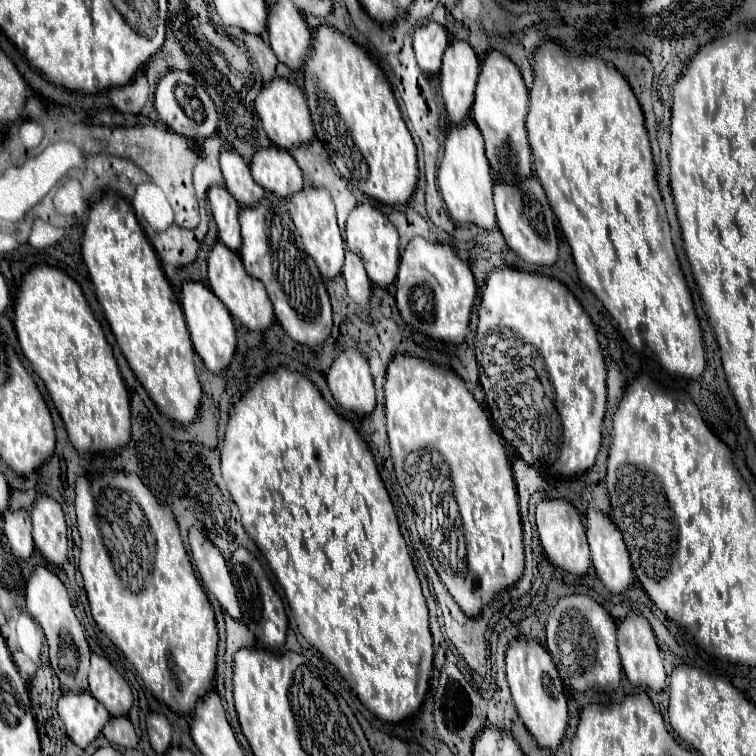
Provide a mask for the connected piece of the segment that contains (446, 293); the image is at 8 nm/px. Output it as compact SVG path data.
M421 237L411 239L401 255L399 275L395 283L395 299L403 319L415 325L417 331L441 339L445 343L463 343L469 327L471 307L477 295L477 285L471 267L443 243L429 243Z

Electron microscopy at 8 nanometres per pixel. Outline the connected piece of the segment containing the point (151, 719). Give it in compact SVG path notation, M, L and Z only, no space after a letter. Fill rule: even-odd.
M149 713L147 717L147 735L151 747L157 755L163 755L171 743L171 723L163 713Z

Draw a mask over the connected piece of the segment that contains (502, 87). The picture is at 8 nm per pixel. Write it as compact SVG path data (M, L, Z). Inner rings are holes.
M491 51L481 65L471 117L485 137L485 149L491 169L505 183L521 183L521 179L533 173L531 147L525 129L527 95L529 91L523 83L517 65L501 51Z

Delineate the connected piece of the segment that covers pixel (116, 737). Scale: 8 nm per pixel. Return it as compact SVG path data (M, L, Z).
M111 717L103 727L103 735L117 747L135 747L137 735L129 717Z

